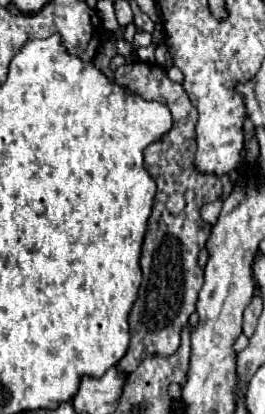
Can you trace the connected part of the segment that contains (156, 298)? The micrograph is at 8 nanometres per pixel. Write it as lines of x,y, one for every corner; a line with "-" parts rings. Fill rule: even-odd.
149,62
123,64
115,70
115,82
121,88
127,88
127,92
139,94
145,100
159,100
167,104
173,114
171,130
165,132
161,140
145,148
145,168
157,184
157,196
143,242
143,282
139,288
139,298
135,300
129,314
131,344
127,354
117,364
121,372
131,374
147,356
173,356
179,348
181,328
195,312
197,294
203,286
203,270
197,264
197,256
211,232
211,224
199,216
199,210
205,202
213,202
221,196
221,180
217,176
197,172
193,164
197,150
197,110
185,94
183,86
169,80
165,68

